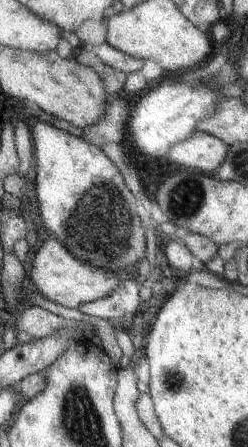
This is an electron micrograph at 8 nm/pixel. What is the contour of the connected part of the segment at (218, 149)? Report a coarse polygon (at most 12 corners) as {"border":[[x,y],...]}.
{"border":[[204,131],[172,145],[166,159],[212,175],[228,143]]}

